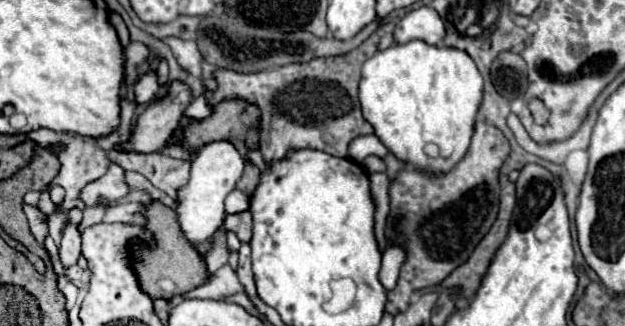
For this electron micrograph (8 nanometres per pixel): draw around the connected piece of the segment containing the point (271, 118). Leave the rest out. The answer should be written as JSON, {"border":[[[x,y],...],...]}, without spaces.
{"border":[[[373,33],[365,43],[361,43],[357,49],[353,49],[347,55],[339,55],[339,57],[325,57],[325,59],[313,59],[309,63],[291,63],[285,67],[277,67],[277,69],[269,69],[269,71],[261,71],[261,73],[235,73],[235,71],[217,71],[215,79],[219,81],[219,89],[215,91],[215,99],[213,103],[219,103],[221,99],[231,99],[231,97],[241,97],[249,103],[259,105],[261,109],[261,151],[267,163],[273,163],[281,157],[285,157],[285,153],[289,149],[319,149],[337,157],[345,157],[347,155],[347,147],[349,143],[359,137],[359,135],[369,135],[373,133],[373,127],[363,119],[361,115],[361,107],[359,107],[359,97],[357,97],[357,87],[359,87],[359,79],[361,79],[361,65],[365,63],[365,59],[373,57],[377,53],[379,47],[379,35]]]}

